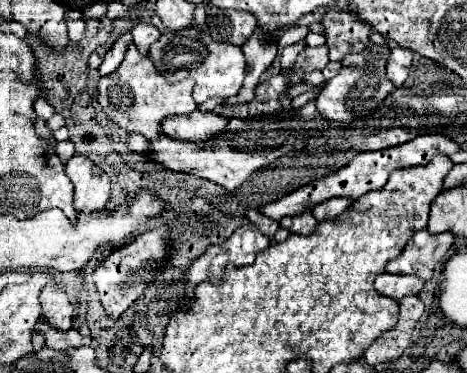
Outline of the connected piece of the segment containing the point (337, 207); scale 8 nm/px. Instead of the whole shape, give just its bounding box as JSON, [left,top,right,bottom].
[312,196,352,220]

